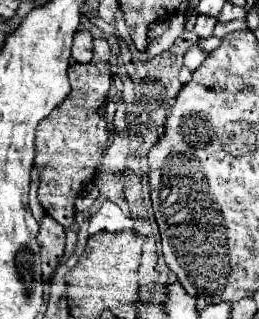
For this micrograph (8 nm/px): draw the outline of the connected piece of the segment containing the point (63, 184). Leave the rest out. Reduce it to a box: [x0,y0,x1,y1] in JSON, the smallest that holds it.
[36,40,110,228]

